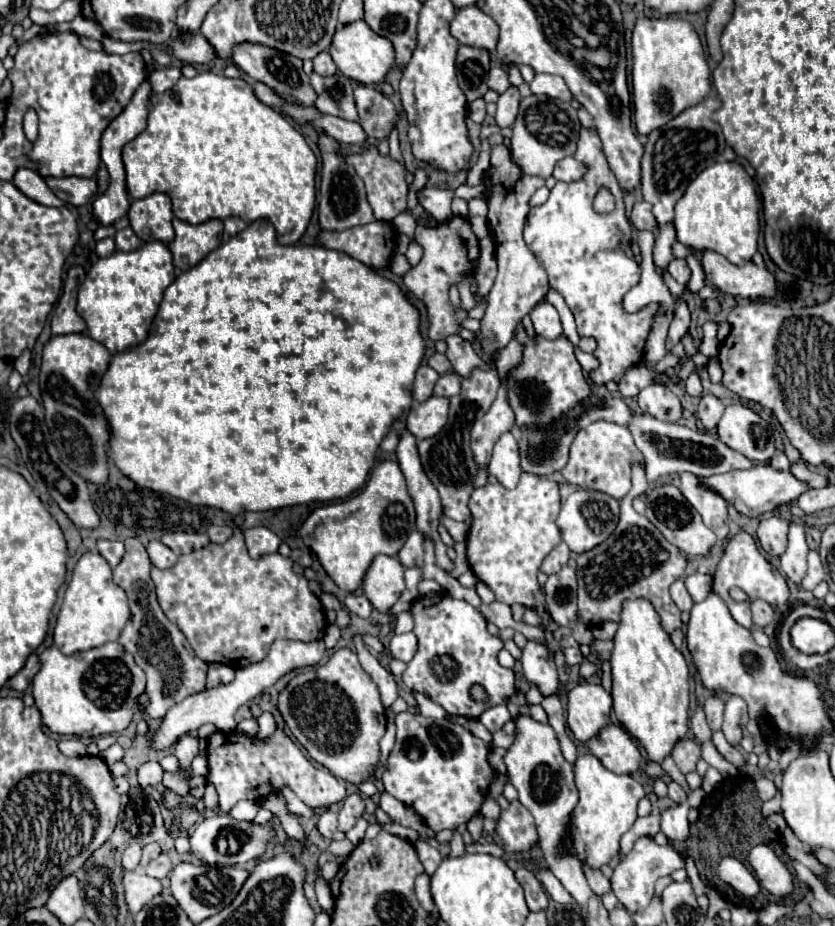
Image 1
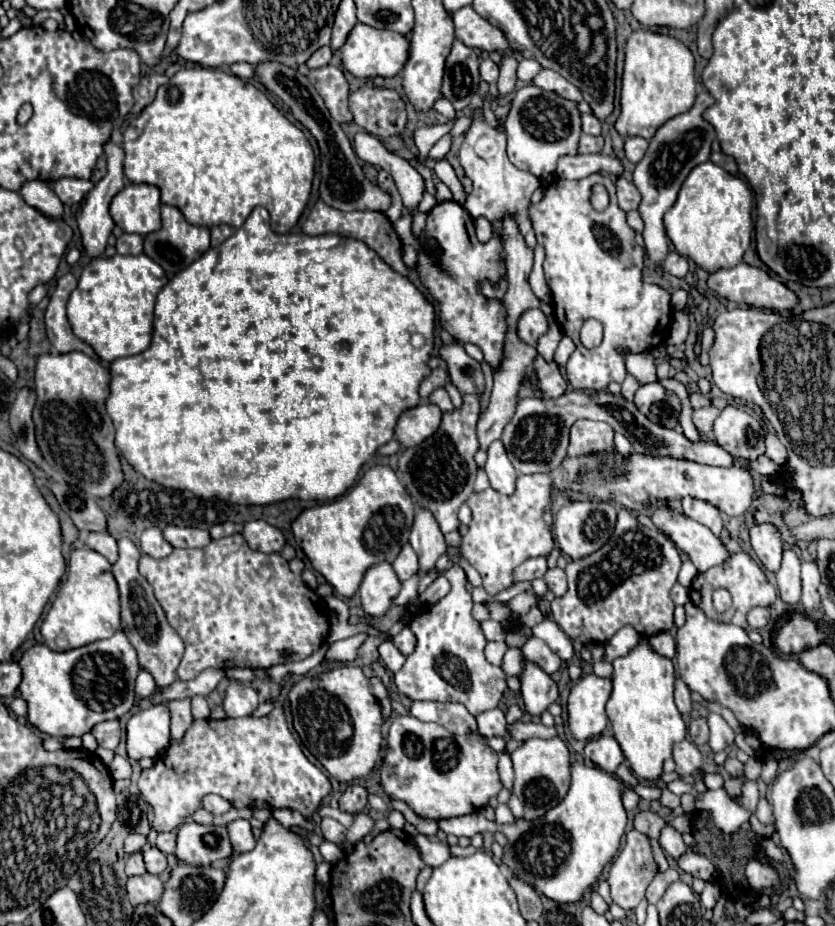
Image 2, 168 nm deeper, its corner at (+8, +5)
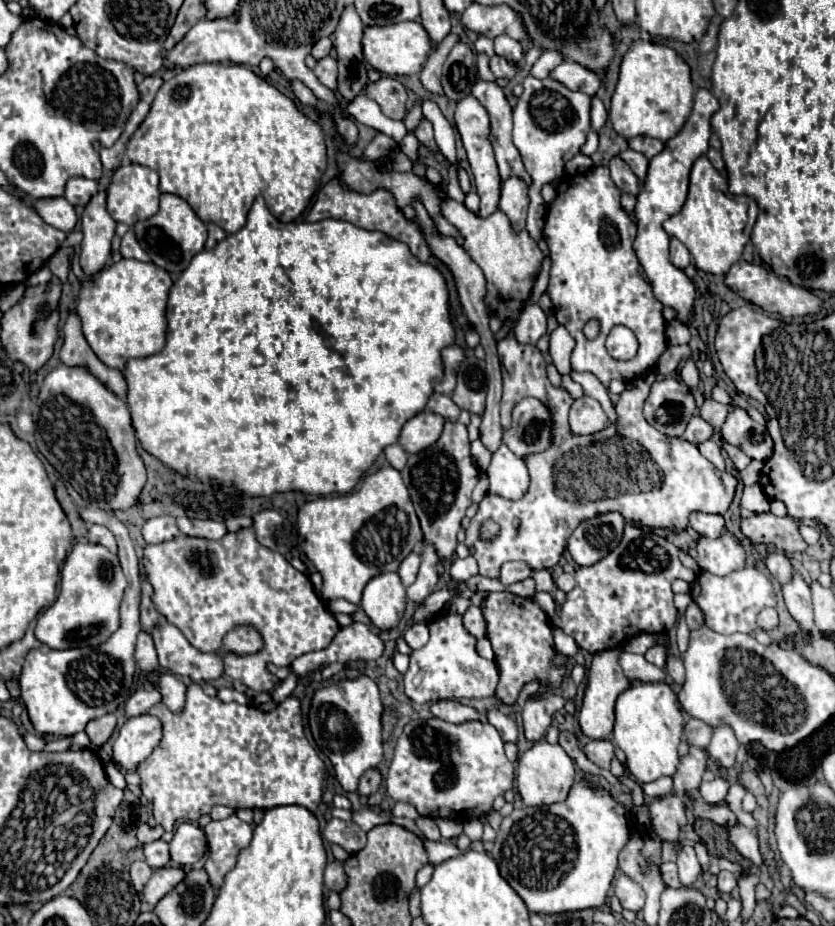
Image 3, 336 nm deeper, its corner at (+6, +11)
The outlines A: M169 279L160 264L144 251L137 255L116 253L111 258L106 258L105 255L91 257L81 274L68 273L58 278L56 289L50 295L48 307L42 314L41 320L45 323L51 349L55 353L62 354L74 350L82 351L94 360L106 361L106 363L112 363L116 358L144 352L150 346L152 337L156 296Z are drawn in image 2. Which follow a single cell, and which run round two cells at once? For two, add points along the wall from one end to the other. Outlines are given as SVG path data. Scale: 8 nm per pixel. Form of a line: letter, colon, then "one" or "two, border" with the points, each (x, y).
A: two, border (77, 275), (76, 285), (66, 300), (67, 320), (72, 332), (83, 339), (100, 359)

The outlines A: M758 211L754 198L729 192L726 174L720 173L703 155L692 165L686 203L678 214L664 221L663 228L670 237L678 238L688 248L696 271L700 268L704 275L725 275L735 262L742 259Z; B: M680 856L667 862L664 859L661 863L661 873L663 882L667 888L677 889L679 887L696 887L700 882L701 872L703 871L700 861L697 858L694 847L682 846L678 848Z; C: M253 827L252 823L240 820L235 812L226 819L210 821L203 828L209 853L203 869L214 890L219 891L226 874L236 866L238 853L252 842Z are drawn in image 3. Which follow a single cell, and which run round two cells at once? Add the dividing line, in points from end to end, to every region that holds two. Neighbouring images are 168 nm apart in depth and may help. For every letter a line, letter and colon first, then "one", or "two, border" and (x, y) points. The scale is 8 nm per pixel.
A: one
B: two, border (674, 859), (678, 873), (681, 886)
C: one

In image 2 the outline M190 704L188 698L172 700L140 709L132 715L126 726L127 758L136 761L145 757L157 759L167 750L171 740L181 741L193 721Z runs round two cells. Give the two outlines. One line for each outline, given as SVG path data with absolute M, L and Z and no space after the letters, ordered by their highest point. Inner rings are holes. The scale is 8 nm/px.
M190 699L172 700L165 702L171 713L171 740L181 741L190 728L193 716L190 712Z
M165 702L137 711L126 726L127 758L160 758L171 743L171 713Z

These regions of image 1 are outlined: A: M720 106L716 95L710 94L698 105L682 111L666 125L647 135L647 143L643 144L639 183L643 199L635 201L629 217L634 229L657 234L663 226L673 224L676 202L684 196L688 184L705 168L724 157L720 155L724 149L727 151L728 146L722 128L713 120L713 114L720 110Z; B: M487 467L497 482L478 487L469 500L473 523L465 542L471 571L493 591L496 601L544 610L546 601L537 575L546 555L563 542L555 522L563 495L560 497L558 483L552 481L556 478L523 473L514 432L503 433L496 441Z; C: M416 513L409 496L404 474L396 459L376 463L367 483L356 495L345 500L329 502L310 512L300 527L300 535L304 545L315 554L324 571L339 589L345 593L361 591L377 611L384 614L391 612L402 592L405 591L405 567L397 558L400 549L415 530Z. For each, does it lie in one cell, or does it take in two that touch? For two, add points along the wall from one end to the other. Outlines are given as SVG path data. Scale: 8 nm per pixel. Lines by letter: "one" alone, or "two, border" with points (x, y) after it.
A: two, border (642, 200), (646, 200), (652, 206), (652, 214), (659, 229)
B: two, border (522, 471), (517, 484), (511, 489), (505, 488), (497, 482)
C: two, border (396, 557), (378, 554), (364, 573), (360, 590)

